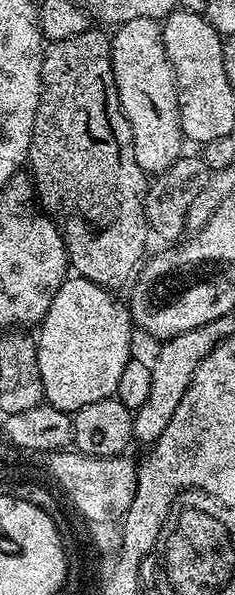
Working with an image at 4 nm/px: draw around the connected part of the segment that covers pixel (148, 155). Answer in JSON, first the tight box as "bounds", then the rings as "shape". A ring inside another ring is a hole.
{"bounds":[111,18,185,174],"shape":[[[133,18],[133,22],[118,25],[111,36],[111,65],[123,113],[133,130],[133,150],[137,166],[141,166],[141,170],[148,174],[168,172],[179,161],[179,157],[184,155],[185,137],[179,117],[179,90],[175,87],[171,60],[165,54],[162,23],[153,18]]]}

